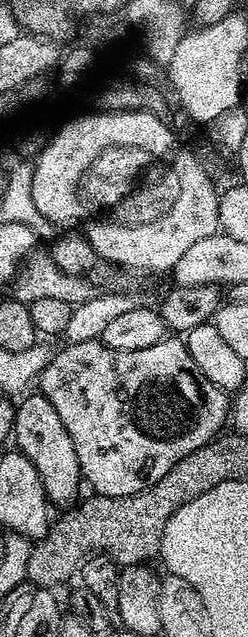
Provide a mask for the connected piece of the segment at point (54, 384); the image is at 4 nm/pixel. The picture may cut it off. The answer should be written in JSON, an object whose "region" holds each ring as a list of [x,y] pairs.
{"region":[[[166,338],[155,342],[155,346],[147,346],[147,350],[111,350],[111,346],[101,343],[100,339],[84,340],[74,344],[66,343],[50,355],[45,369],[39,377],[40,395],[45,396],[47,402],[59,414],[59,422],[71,434],[71,442],[75,446],[75,458],[79,458],[79,470],[86,485],[90,484],[92,491],[98,496],[134,496],[139,494],[149,485],[159,482],[159,478],[166,476],[175,465],[187,454],[199,450],[199,446],[209,443],[214,436],[222,431],[221,426],[226,424],[227,417],[231,412],[231,402],[226,393],[217,388],[202,376],[191,354],[188,352],[186,341],[181,338]]]}

